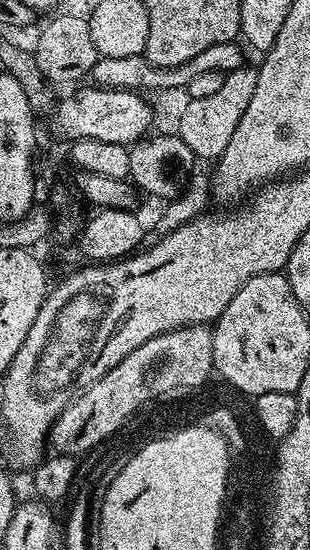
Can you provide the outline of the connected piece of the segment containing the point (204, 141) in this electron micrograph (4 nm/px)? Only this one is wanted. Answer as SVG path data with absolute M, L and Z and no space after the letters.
M241 66L225 75L222 90L217 90L206 98L194 98L185 103L185 108L180 112L178 135L201 161L219 160L226 146L230 146L230 138L234 135L234 130L238 130L238 122L242 122L242 114L246 114L246 106L250 106L250 98L254 98L254 86L258 86L257 69Z

